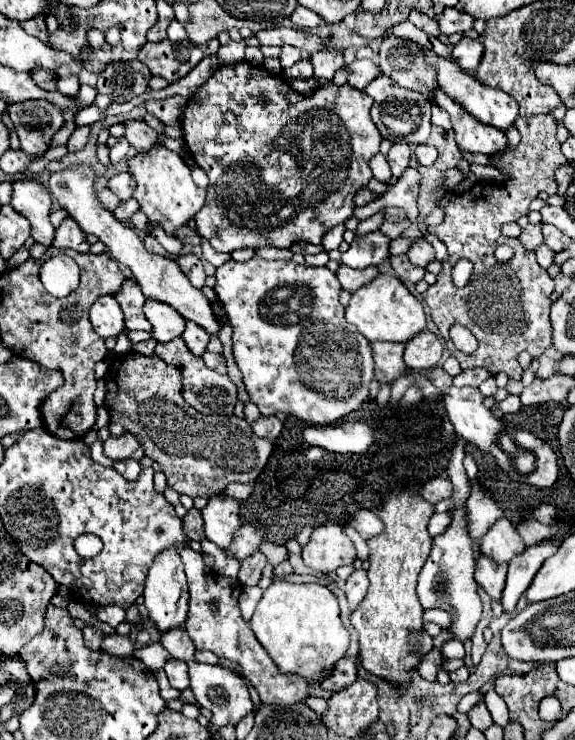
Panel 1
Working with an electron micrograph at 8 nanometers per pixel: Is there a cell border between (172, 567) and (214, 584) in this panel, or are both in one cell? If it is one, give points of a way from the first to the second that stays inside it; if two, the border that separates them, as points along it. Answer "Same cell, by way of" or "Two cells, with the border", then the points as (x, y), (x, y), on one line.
Two cells, with the border (177, 548), (181, 560), (184, 564), (184, 571), (187, 577), (189, 589), (189, 613), (184, 628)

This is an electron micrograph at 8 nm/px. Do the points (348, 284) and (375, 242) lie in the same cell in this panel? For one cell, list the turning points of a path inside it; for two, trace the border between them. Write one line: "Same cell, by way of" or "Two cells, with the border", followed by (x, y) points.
Two cells, with the border (341, 263), (356, 269), (365, 269), (369, 266), (378, 267)

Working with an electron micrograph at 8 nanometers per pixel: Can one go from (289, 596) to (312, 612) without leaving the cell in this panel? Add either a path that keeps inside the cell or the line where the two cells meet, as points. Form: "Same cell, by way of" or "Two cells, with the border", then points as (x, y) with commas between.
Same cell, by way of (301, 607)

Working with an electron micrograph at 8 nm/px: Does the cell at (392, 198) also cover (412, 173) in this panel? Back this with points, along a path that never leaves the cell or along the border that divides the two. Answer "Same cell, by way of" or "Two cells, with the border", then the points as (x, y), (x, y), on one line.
Same cell, by way of (400, 188)

